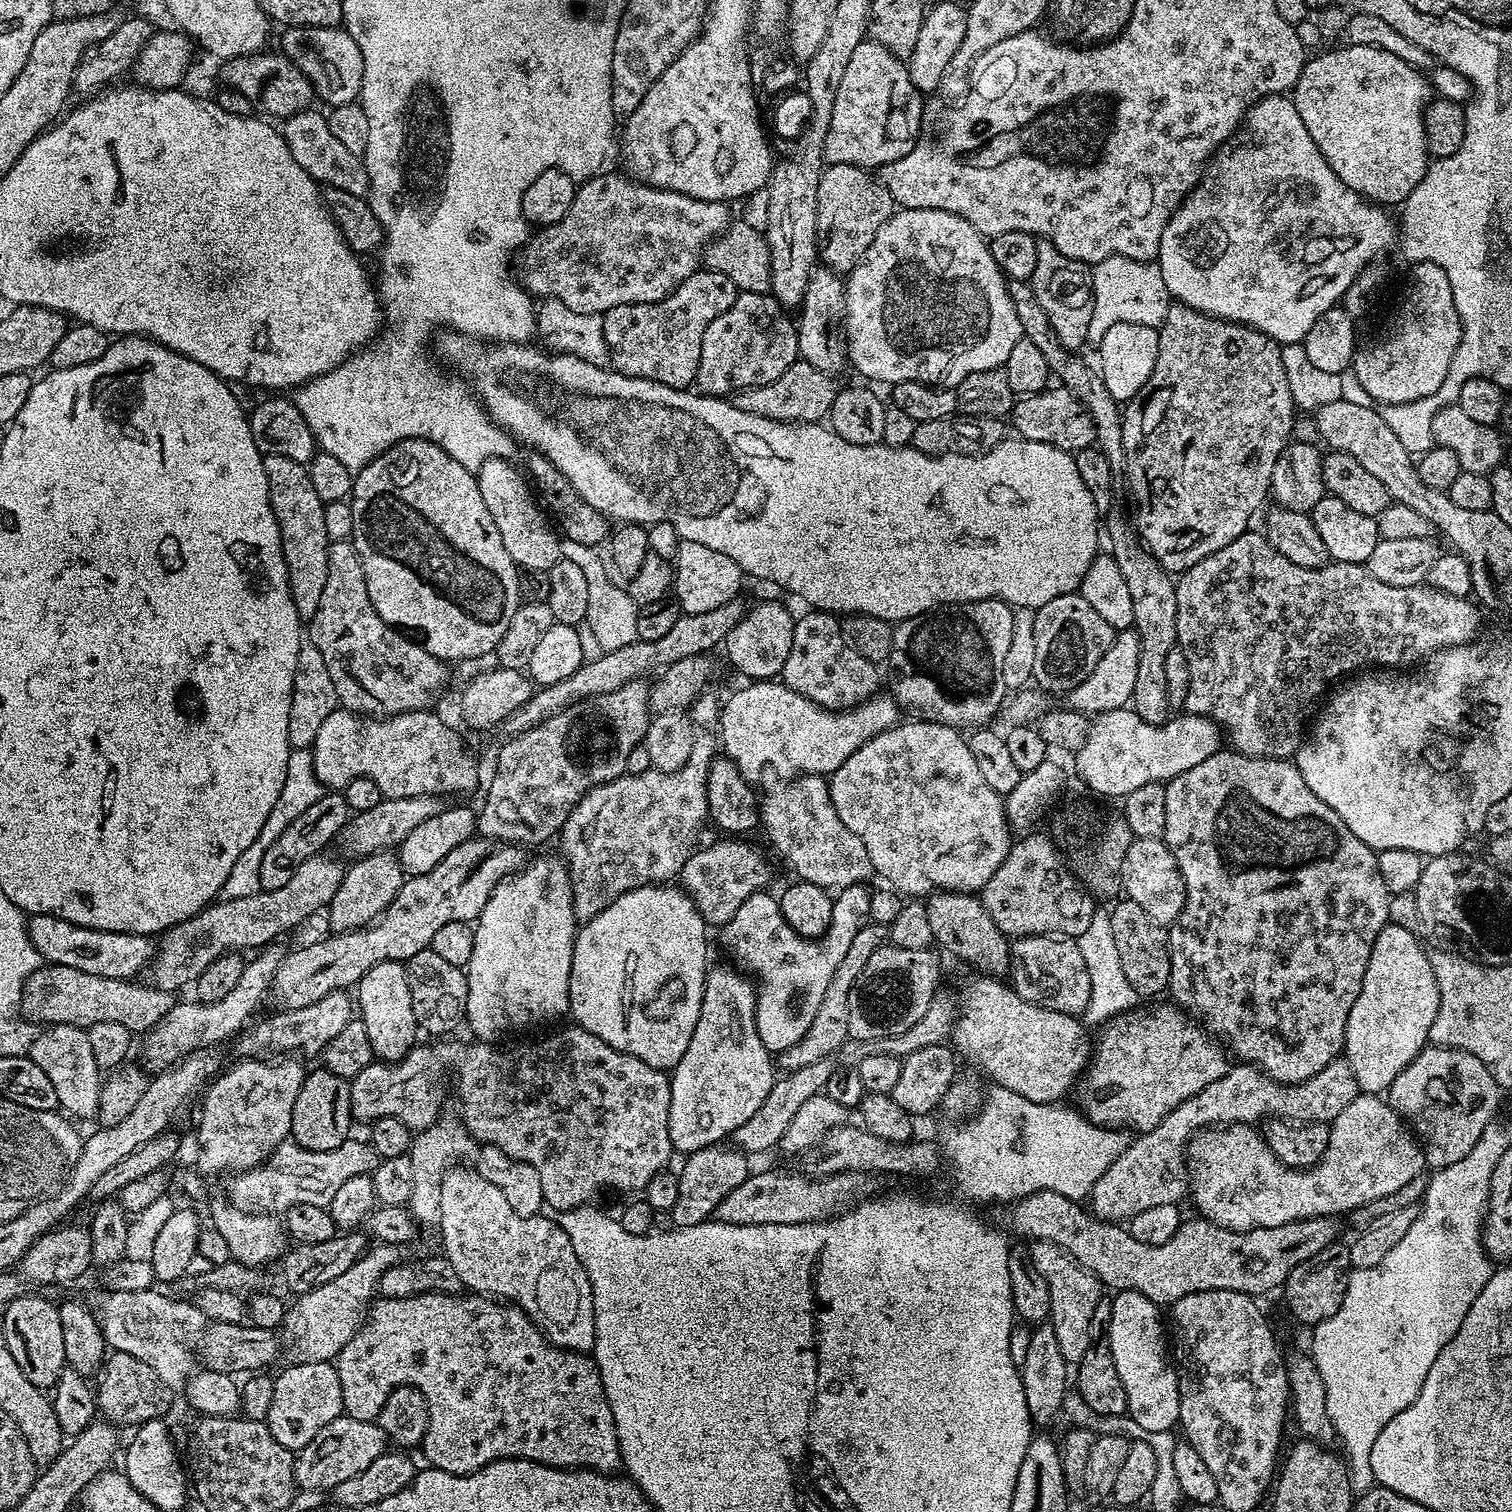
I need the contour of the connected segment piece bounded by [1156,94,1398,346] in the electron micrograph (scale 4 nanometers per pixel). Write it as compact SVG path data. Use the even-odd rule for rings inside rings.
M1291 95L1262 96L1249 108L1239 128L1233 132L1229 140L1224 141L1216 149L1211 160L1205 163L1202 175L1196 187L1185 196L1183 202L1176 208L1176 213L1166 222L1160 239L1160 249L1156 260L1162 270L1162 282L1166 286L1169 297L1173 301L1190 306L1194 310L1204 312L1208 316L1217 316L1220 320L1233 320L1235 324L1246 324L1250 328L1257 328L1262 334L1276 341L1281 346L1287 344L1299 345L1310 332L1310 326L1326 314L1326 310L1337 307L1343 301L1346 290L1353 284L1361 272L1369 267L1388 247L1395 245L1398 240L1398 228L1387 216L1381 205L1365 200L1330 170L1330 162L1322 158L1322 150L1314 146L1314 138L1310 138L1310 130L1302 123L1302 117L1294 106Z

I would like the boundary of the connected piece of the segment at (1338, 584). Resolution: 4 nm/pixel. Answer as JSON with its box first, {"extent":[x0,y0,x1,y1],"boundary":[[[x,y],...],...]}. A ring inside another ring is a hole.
{"extent":[1176,530,1482,760],"boundary":[[[1255,530],[1243,532],[1241,536],[1234,538],[1234,542],[1230,542],[1230,546],[1222,546],[1222,550],[1210,554],[1202,562],[1179,573],[1176,580],[1176,597],[1178,598],[1176,642],[1183,648],[1186,662],[1190,666],[1190,690],[1186,694],[1184,708],[1194,716],[1212,717],[1226,733],[1227,739],[1228,736],[1232,739],[1231,747],[1243,756],[1269,756],[1271,760],[1295,757],[1296,751],[1306,739],[1308,711],[1320,695],[1323,697],[1329,691],[1328,682],[1346,673],[1349,675],[1367,668],[1400,668],[1415,665],[1444,648],[1471,643],[1477,639],[1482,622],[1481,609],[1467,597],[1440,592],[1428,584],[1414,587],[1389,586],[1386,582],[1374,578],[1365,565],[1358,563],[1332,560],[1322,567],[1312,569],[1298,566],[1276,552],[1268,537],[1260,532],[1256,533]]]}

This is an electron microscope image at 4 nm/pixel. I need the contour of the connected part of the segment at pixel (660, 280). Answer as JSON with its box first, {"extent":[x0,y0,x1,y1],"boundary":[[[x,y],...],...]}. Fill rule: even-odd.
{"extent":[518,172,730,315],"boundary":[[[604,172],[601,176],[590,177],[585,184],[581,183],[576,189],[574,202],[570,206],[570,210],[566,210],[563,218],[553,224],[543,225],[537,231],[540,233],[537,236],[535,233],[523,245],[522,251],[518,256],[518,280],[533,297],[561,299],[571,310],[576,310],[581,312],[581,314],[596,315],[609,312],[614,306],[622,306],[623,304],[653,304],[662,298],[666,298],[686,278],[690,278],[690,274],[697,272],[702,264],[704,247],[728,229],[730,223],[730,215],[728,216],[729,205],[725,201],[690,198],[686,194],[678,194],[674,190],[666,190],[665,188],[656,188],[652,184],[644,184],[641,180],[633,180],[631,176],[617,172]]]}

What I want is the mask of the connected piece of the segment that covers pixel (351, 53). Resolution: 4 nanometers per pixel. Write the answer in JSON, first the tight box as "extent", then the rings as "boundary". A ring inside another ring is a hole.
{"extent":[283,27,362,106],"boundary":[[[343,27],[338,28],[288,28],[285,31],[283,55],[293,60],[298,65],[304,61],[304,36],[312,39],[312,48],[316,51],[316,61],[307,65],[306,75],[312,83],[312,91],[317,97],[320,96],[328,103],[328,106],[338,104],[351,104],[360,95],[362,86],[362,50],[358,50],[358,42],[354,42],[352,35],[344,31]]]}

